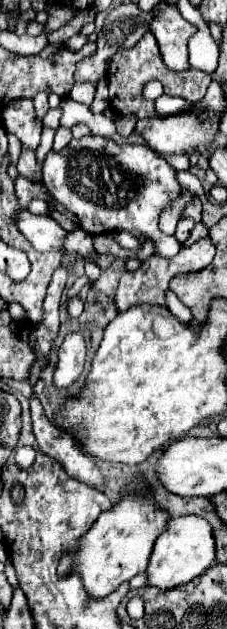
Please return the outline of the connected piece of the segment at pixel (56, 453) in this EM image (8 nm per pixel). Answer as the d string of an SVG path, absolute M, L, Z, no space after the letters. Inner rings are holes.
M32 391L30 395L30 407L32 407L32 429L38 441L38 447L48 453L52 459L56 459L70 477L80 479L96 489L104 489L104 479L98 467L88 459L86 453L78 449L72 437L68 433L62 433L58 427L52 425L52 421L44 415L42 403L38 395Z

